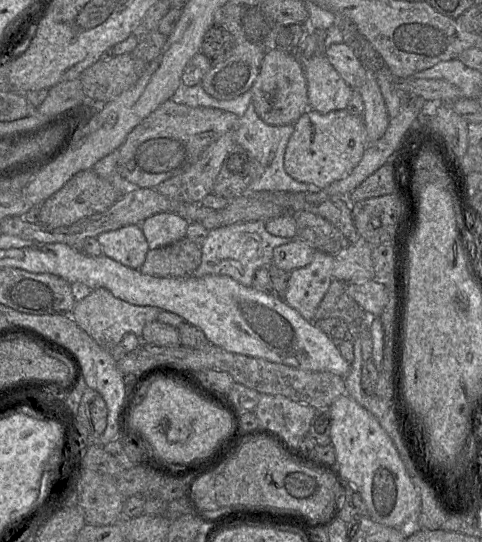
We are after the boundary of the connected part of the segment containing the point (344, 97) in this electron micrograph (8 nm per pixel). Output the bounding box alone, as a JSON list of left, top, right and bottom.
[302,54,353,114]

